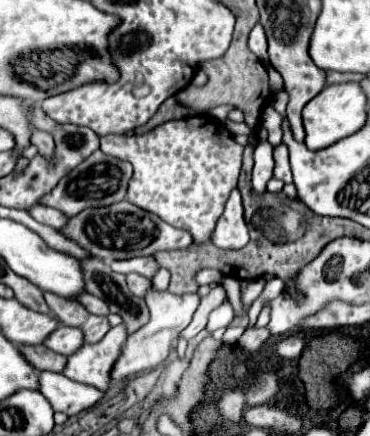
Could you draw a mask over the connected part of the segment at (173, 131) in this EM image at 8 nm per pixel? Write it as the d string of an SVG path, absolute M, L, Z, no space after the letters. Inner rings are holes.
M190 116L164 122L154 130L136 136L102 136L100 150L132 164L134 174L126 194L128 202L158 214L164 222L176 228L188 230L194 242L208 242L210 232L222 216L226 198L232 188L236 188L244 146L234 142L220 122L206 116L202 116L202 120L200 116ZM206 126L212 128L208 130Z

